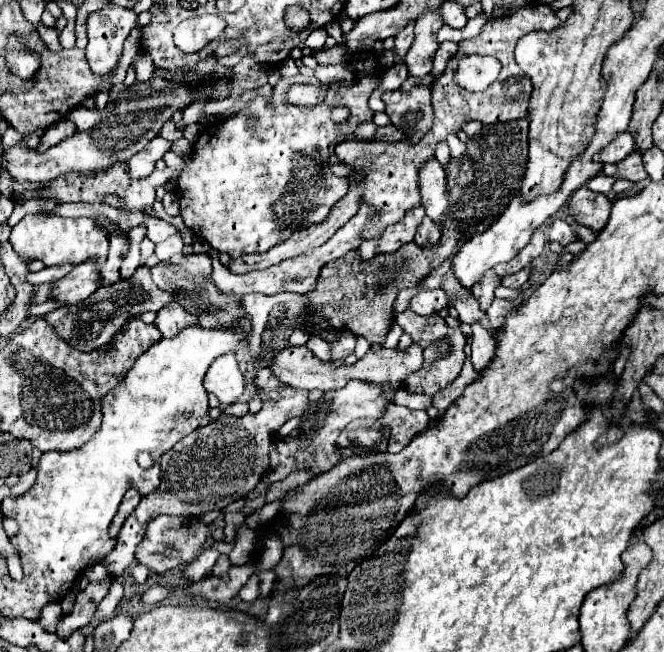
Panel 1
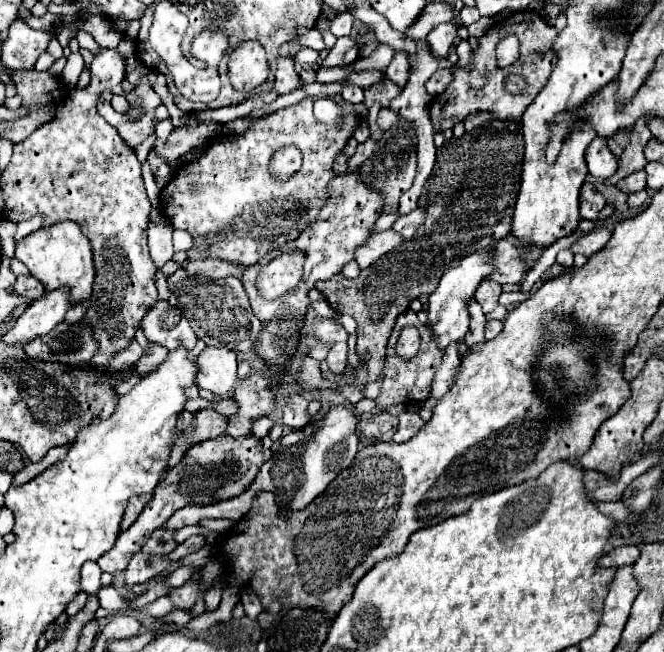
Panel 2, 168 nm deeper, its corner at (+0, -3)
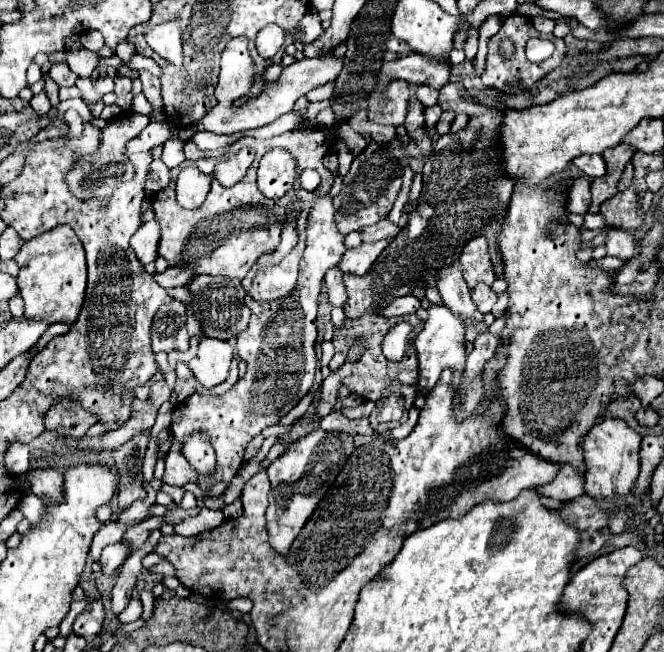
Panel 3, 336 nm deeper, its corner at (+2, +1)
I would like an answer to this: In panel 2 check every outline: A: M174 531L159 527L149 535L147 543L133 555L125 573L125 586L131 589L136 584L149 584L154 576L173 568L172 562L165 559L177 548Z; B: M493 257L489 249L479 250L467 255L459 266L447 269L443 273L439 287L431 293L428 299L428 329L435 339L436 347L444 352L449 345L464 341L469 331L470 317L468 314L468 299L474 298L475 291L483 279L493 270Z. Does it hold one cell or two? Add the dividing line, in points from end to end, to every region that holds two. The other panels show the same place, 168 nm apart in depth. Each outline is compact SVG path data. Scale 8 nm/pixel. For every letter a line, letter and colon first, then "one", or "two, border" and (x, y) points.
A: one
B: one

